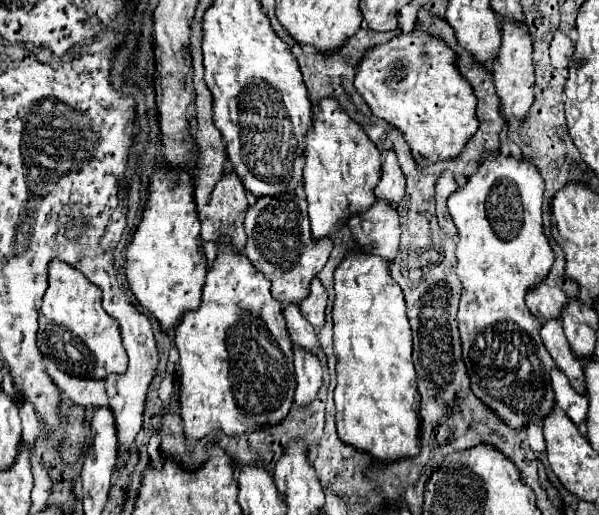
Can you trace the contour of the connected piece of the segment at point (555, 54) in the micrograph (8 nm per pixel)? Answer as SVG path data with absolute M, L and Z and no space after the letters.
M559 30L549 44L549 54L551 54L551 64L555 68L567 68L569 56L573 54L573 40Z

